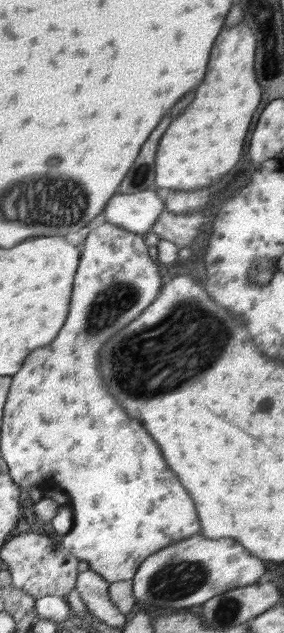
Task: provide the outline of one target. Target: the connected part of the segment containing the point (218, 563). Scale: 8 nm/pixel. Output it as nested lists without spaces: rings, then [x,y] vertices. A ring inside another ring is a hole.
[[[197,534],[186,537],[179,543],[166,545],[153,556],[143,560],[132,579],[133,596],[139,605],[185,611],[191,605],[201,605],[219,593],[231,591],[235,587],[253,585],[263,573],[265,573],[265,559],[255,557],[239,543],[235,541],[231,543],[231,539],[227,538],[213,540]],[[181,545],[185,545],[183,553]]]

